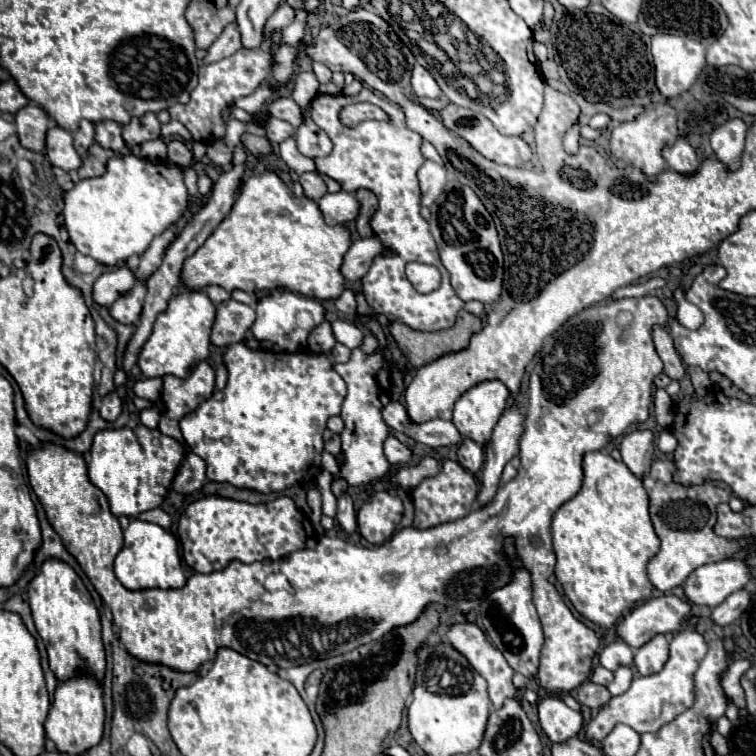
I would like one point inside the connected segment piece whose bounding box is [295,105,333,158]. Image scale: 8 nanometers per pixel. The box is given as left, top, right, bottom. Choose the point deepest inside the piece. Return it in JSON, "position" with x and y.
{"position":[312,142]}

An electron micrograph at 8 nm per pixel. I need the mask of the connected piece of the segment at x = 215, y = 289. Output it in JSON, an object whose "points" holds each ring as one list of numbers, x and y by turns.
{"points":[[207,286,205,294,213,300,213,304,221,304,221,302,225,302,225,300,231,298,231,294,227,290,223,290,221,286]]}

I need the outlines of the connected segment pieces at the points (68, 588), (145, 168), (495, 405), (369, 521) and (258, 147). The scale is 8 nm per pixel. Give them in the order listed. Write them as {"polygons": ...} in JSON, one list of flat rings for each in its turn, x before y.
{"polygons":[[[57,558,45,560,35,578,27,584,27,594,37,632,43,638,43,644,49,654,49,664,57,680,63,680,63,676,71,676,79,660,87,660,87,664,91,664,91,668,99,672,99,680,103,680,105,650,101,642,99,612,93,604,89,590,85,588,81,576,73,570,73,566]],[[129,154,129,156,109,158,107,172,103,176,77,182,65,194,63,218,69,230,69,240,75,244,75,248,81,254,91,256,105,266,117,266,121,260,127,260,131,256,141,256,149,248,155,236,163,234,171,224,175,224,187,212,187,206,189,206,189,194,184,184,183,168,167,166,163,162,151,164,149,160]],[[489,380,467,390,453,410,453,424,465,438,487,444,491,432,507,406,509,390,499,380]],[[373,492,357,512,357,524,361,536,371,544,387,542,403,516,401,498,387,492]],[[245,134,241,140,247,144,247,150,249,150,253,156,269,156,269,154,273,152,273,146,271,146,271,142,269,142,265,136]]]}

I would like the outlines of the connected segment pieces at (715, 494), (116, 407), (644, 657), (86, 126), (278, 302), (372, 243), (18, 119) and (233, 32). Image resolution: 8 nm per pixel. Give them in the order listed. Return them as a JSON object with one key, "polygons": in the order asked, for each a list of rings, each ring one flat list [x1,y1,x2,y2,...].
{"polygons":[[[655,460,651,466,651,472,643,478,643,486,649,494,651,522,653,522,655,534,661,540,661,550,647,564,649,580,659,592,669,592,677,586,683,586,687,576,695,568,731,558,733,554,739,552,739,548,745,550,753,544,753,538,741,538,741,544,739,544,739,540,723,538,713,532,713,526,717,524,717,506,721,504,721,500,729,500,729,494,725,488,711,482,685,488,673,482,673,472,675,472,673,462]],[[109,392,105,398,103,398,103,404,101,404,101,416,107,420,107,422,113,422,119,412,121,412,121,398,117,396,117,392]],[[663,634,651,638,647,644,635,650,635,666,645,676,659,672,665,666,667,658,669,658,669,642,667,636]],[[83,120,79,130,73,134,75,138,75,150,81,158,87,156,87,150,91,144,95,144,95,124,89,122,89,120]],[[281,290,281,292,273,292,265,298,261,298,257,302,257,320,251,326,251,332,257,340,269,340,279,344,281,350,285,352,303,352,307,350,307,336,309,332,319,326,325,318,323,318,323,306,307,296,289,292,289,290]],[[377,236,371,238,359,238,351,244,351,248,345,254,345,262,343,262,343,276,353,282,359,280,367,274,371,262,381,256,381,254,393,254,391,250,387,250,383,246,383,242]],[[27,104,27,108,21,108,15,114,15,126,17,126,19,142,25,148,33,152,45,150,45,132,49,126,49,116,41,106]],[[229,24,221,32,221,36,213,42,213,46,207,50,207,56,203,62,211,64,215,60,223,60,225,56,235,54,239,48,241,48,241,34,237,30,237,24]]]}

